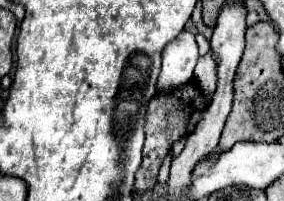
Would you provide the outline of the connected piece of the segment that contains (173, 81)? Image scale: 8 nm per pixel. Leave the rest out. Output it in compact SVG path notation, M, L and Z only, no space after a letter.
M182 31L168 47L162 51L162 71L158 77L158 91L170 93L192 79L192 71L198 61L198 45L194 33Z

